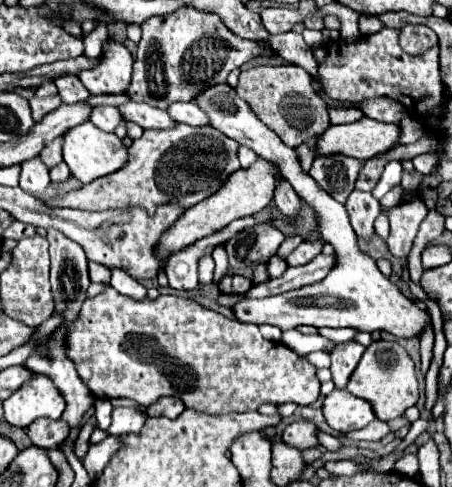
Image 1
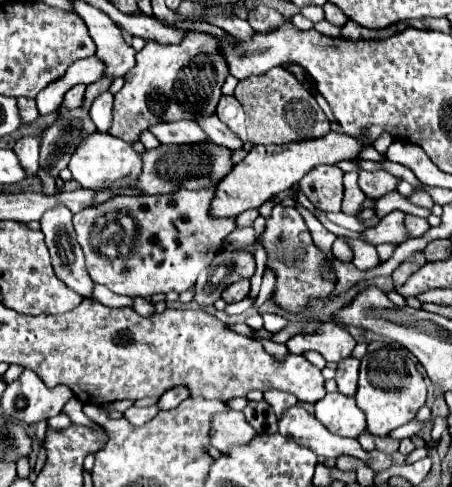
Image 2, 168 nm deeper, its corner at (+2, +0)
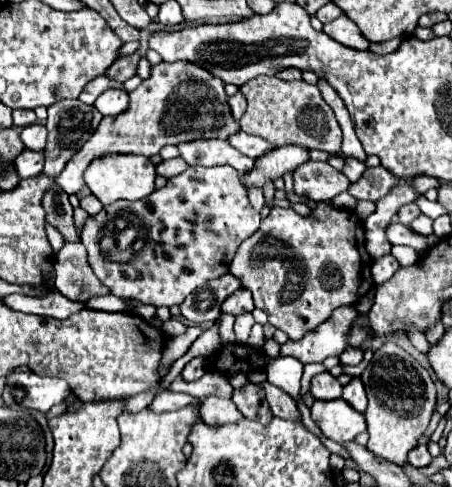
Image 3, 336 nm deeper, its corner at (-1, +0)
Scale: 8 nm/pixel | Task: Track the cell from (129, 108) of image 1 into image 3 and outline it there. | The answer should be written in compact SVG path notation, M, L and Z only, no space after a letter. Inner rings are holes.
M221 139L187 141L187 143L179 143L177 149L187 165L203 165L203 167L231 165L241 175L253 165L251 157L245 157L243 153L239 153L227 141L221 141Z

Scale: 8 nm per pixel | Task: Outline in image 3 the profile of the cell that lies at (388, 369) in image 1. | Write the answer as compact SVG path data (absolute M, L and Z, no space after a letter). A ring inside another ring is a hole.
M387 341L375 353L365 371L361 373L361 381L367 391L367 431L369 443L367 449L377 457L393 461L397 465L407 463L407 453L417 445L417 439L429 425L431 413L435 411L435 383L431 381L427 369L423 369L415 357L403 351L399 345Z

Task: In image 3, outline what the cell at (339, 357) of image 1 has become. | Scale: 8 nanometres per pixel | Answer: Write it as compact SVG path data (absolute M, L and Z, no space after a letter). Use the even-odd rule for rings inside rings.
M351 377L351 381L343 387L343 399L359 413L365 413L367 395L365 395L365 387L361 383L361 377Z

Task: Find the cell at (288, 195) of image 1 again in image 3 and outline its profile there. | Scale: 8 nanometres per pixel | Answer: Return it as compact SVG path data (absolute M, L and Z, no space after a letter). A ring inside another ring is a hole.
M319 203L313 217L301 217L291 207L273 207L271 213L261 221L259 231L239 245L229 271L241 279L245 289L253 293L255 307L267 313L269 323L285 331L289 339L297 339L305 331L311 331L315 325L323 323L335 307L357 303L373 287L369 271L371 259L367 257L363 241L363 225L349 211Z

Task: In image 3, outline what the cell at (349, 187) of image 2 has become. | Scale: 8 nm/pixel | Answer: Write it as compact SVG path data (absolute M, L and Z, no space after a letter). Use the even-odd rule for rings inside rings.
M345 159L345 167L343 167L343 173L345 173L345 177L349 177L349 181L351 183L355 183L361 175L363 175L363 171L365 171L367 167L365 167L365 163L359 163L359 161L355 161L355 159Z

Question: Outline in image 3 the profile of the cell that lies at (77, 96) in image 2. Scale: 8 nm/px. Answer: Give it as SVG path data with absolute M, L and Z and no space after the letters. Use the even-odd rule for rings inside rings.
M99 75L99 77L95 77L93 81L89 81L89 83L83 87L83 91L81 91L81 95L79 95L79 101L87 103L87 105L93 105L95 99L97 99L103 91L107 91L107 89L111 89L111 87L123 89L123 85L107 79L105 75Z

